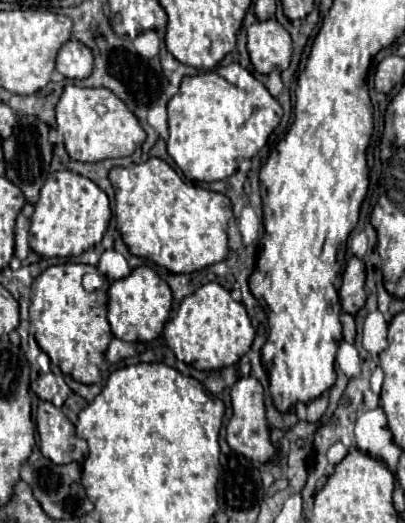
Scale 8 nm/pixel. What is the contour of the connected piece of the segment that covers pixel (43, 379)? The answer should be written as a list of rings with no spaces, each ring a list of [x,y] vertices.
[[[53,372],[40,375],[31,384],[31,389],[40,399],[49,401],[57,407],[61,407],[68,398],[68,394],[72,393],[65,383],[63,375]]]

